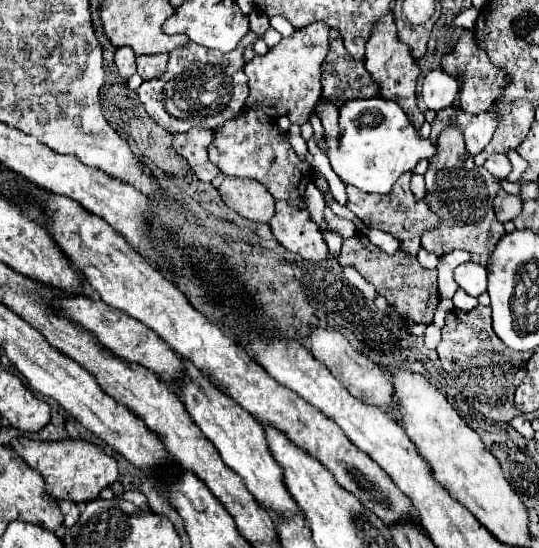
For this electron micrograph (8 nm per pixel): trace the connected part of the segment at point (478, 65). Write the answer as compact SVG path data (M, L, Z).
M462 32L458 44L454 46L452 52L444 54L442 66L458 66L456 68L456 76L462 76L464 86L462 86L462 96L460 96L460 106L464 112L468 114L482 114L488 112L492 102L502 94L502 90L506 88L506 74L498 68L494 68L490 64L490 58L486 56L486 52L482 48L478 48L470 36L470 32Z

